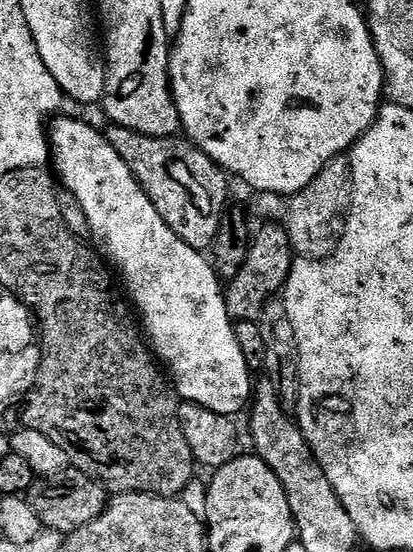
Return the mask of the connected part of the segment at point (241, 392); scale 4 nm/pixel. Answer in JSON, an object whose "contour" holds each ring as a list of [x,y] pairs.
{"contour":[[[57,116],[50,125],[50,161],[53,166],[56,164],[55,176],[80,204],[93,235],[100,240],[99,248],[106,254],[107,260],[117,270],[120,268],[124,272],[123,288],[126,293],[128,288],[127,296],[135,312],[142,318],[142,329],[153,354],[170,374],[171,384],[184,401],[210,407],[210,411],[218,411],[227,417],[236,415],[243,405],[245,408],[249,404],[254,392],[254,377],[235,338],[234,322],[224,302],[225,286],[213,262],[201,250],[187,245],[165,223],[162,215],[158,215],[154,203],[150,203],[146,191],[133,175],[132,168],[125,163],[122,155],[118,155],[118,151],[114,151],[103,132],[99,133],[94,126],[76,117],[64,116]]]}

